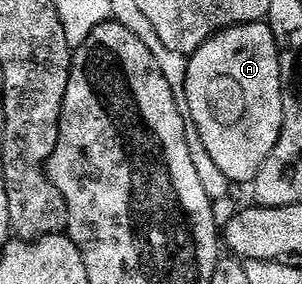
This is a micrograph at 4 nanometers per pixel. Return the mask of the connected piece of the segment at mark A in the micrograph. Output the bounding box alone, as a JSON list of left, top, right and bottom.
[185,23,283,185]

